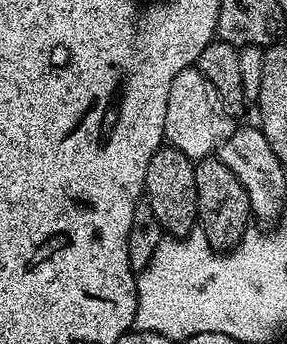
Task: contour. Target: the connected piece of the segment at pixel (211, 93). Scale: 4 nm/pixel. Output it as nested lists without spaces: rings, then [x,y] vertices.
[[[198,66],[187,67],[177,73],[177,77],[173,77],[173,85],[169,85],[164,140],[192,161],[214,156],[223,142],[231,138],[233,130],[233,122],[219,99],[222,99],[220,91],[199,72]]]

